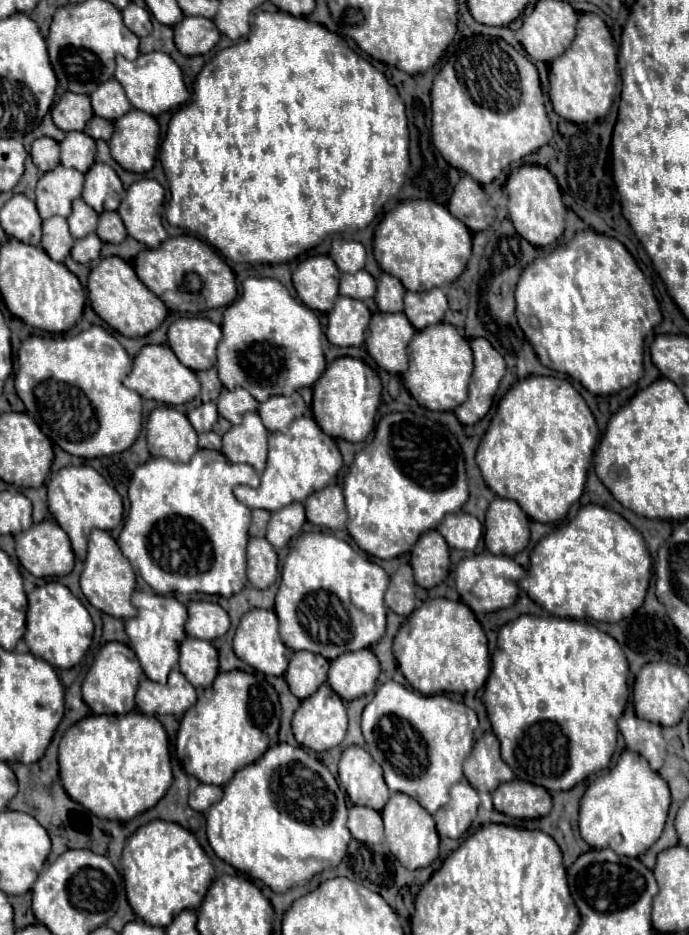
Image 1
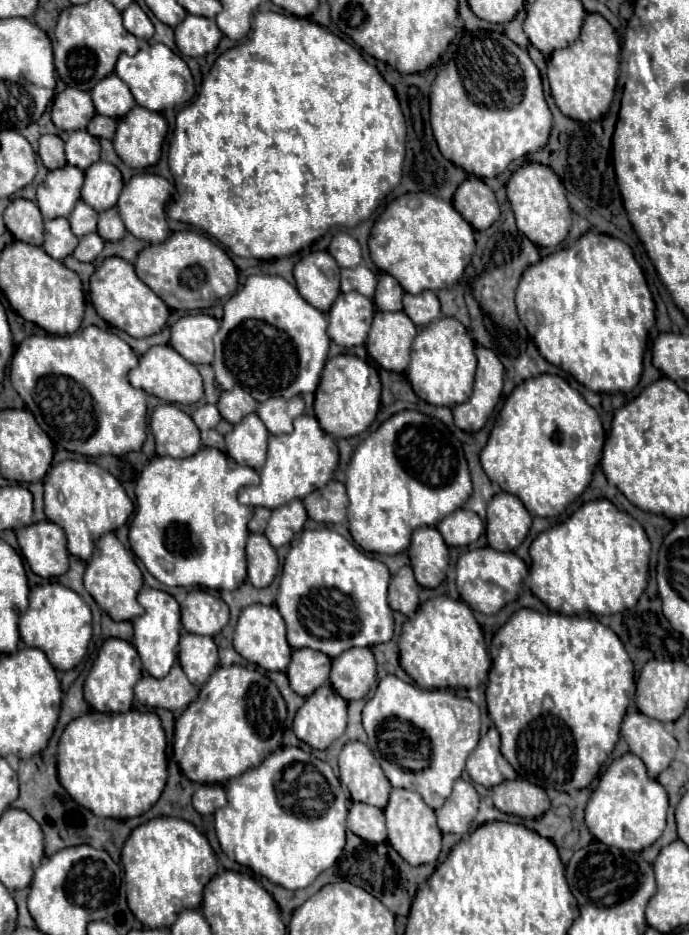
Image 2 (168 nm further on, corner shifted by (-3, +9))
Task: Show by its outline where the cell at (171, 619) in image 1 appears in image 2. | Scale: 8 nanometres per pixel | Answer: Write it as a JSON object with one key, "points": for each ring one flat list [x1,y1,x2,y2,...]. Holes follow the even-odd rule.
{"points":[[144,586,138,592,138,604,144,608,144,614,134,618,134,640,132,644,136,646,144,670,154,676,154,678,164,678,172,664,176,662,176,654,178,654,178,640,180,640,180,604,176,602,176,598,172,598,168,592,162,590,154,590]]}

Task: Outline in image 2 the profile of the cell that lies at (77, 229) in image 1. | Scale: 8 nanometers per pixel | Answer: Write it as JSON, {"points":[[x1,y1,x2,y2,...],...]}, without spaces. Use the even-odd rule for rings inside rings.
{"points":[[78,200,76,208,72,210,72,214,68,216,70,220,70,226,74,230,74,234,78,238,90,234,90,232,96,232,96,224,98,224,98,212,88,206,84,200]]}

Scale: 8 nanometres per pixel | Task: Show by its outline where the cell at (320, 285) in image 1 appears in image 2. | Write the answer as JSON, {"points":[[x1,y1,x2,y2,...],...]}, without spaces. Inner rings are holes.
{"points":[[310,252,294,266,296,288,314,308,324,314,340,294,340,266,330,252]]}

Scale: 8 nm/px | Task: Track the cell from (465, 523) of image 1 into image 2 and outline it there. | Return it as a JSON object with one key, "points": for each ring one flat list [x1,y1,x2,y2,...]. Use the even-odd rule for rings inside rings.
{"points":[[458,508,454,510,454,514,448,514,436,528,440,530,448,546,466,546,480,538,484,522,476,512]]}

